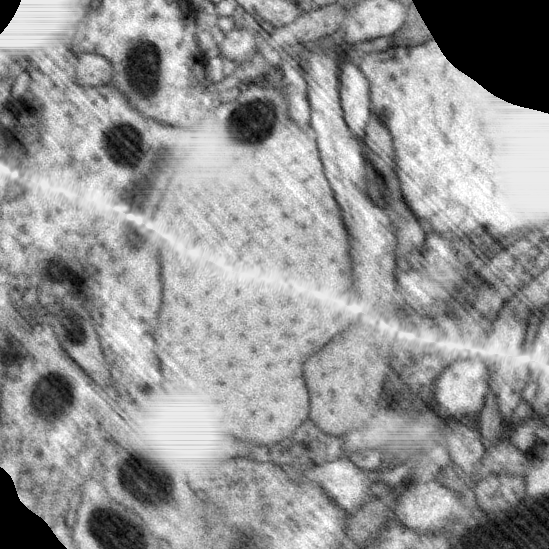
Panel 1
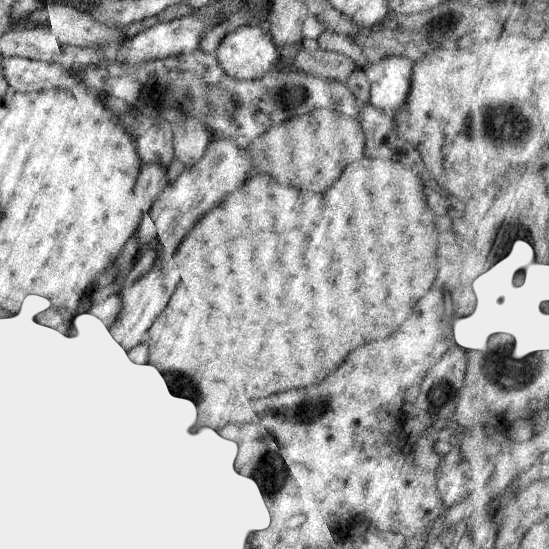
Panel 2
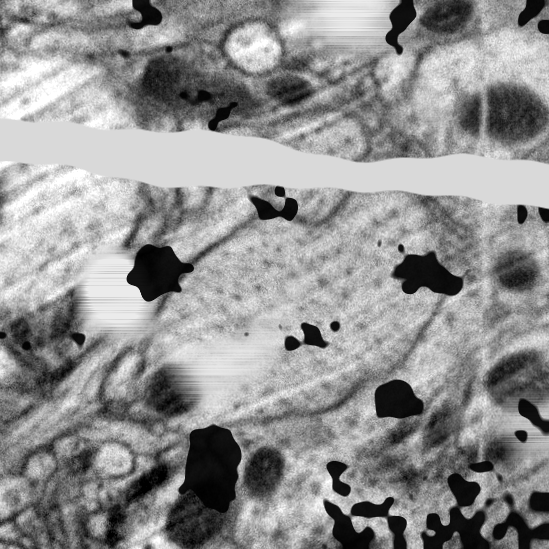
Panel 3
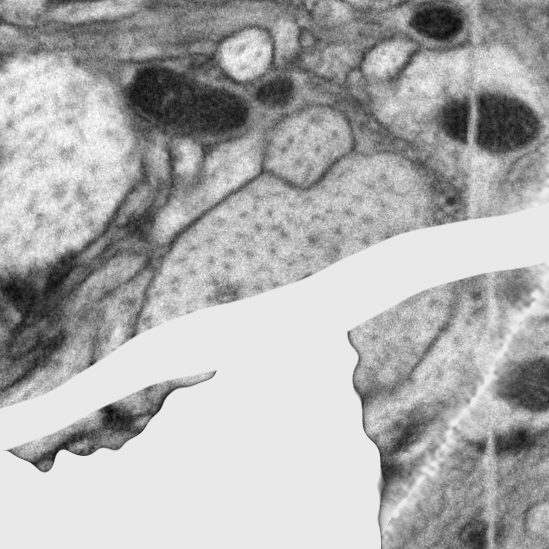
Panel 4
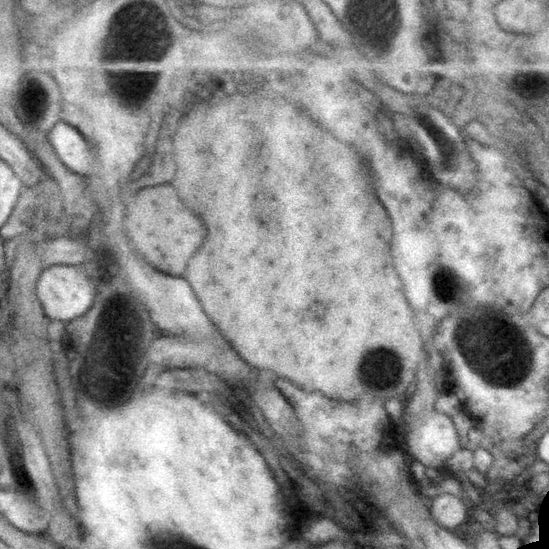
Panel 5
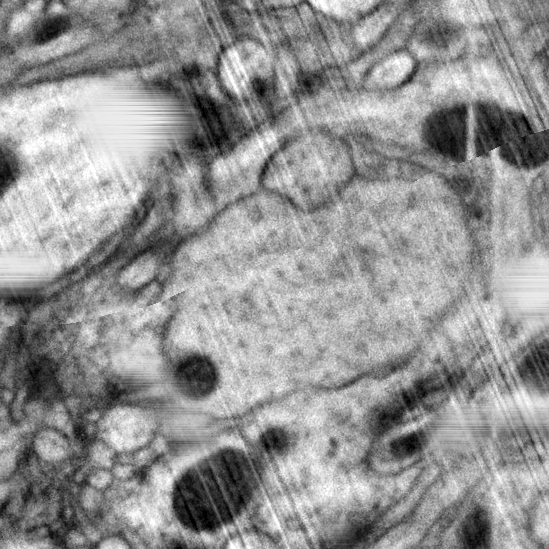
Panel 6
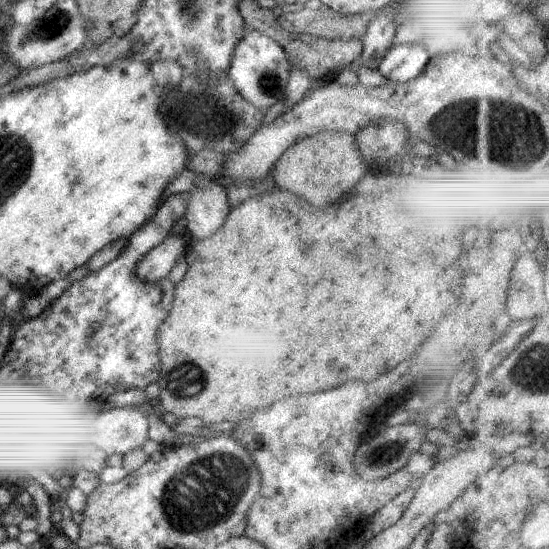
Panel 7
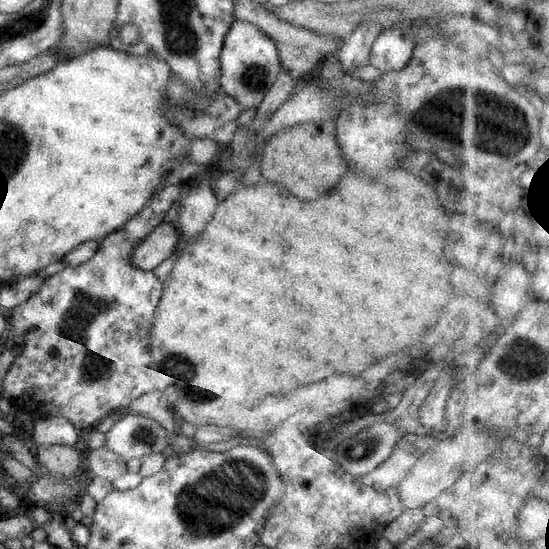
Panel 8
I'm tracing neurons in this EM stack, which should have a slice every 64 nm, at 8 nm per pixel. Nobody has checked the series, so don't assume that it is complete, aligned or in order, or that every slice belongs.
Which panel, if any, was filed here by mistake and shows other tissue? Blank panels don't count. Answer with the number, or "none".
none

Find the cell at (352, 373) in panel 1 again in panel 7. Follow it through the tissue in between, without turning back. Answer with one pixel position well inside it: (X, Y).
(323, 168)

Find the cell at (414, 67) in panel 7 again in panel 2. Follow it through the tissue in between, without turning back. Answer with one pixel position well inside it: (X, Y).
(391, 77)

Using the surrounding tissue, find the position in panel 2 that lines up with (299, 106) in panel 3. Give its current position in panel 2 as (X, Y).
(293, 110)

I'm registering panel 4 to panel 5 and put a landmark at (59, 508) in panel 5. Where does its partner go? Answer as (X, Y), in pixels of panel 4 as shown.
(25, 34)

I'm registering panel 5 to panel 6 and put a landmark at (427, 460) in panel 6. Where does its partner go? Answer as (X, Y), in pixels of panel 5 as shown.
(464, 135)

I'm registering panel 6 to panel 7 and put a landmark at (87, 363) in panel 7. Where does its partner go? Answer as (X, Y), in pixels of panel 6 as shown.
(99, 359)

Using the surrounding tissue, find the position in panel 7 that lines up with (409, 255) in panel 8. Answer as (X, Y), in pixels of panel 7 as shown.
(423, 263)

